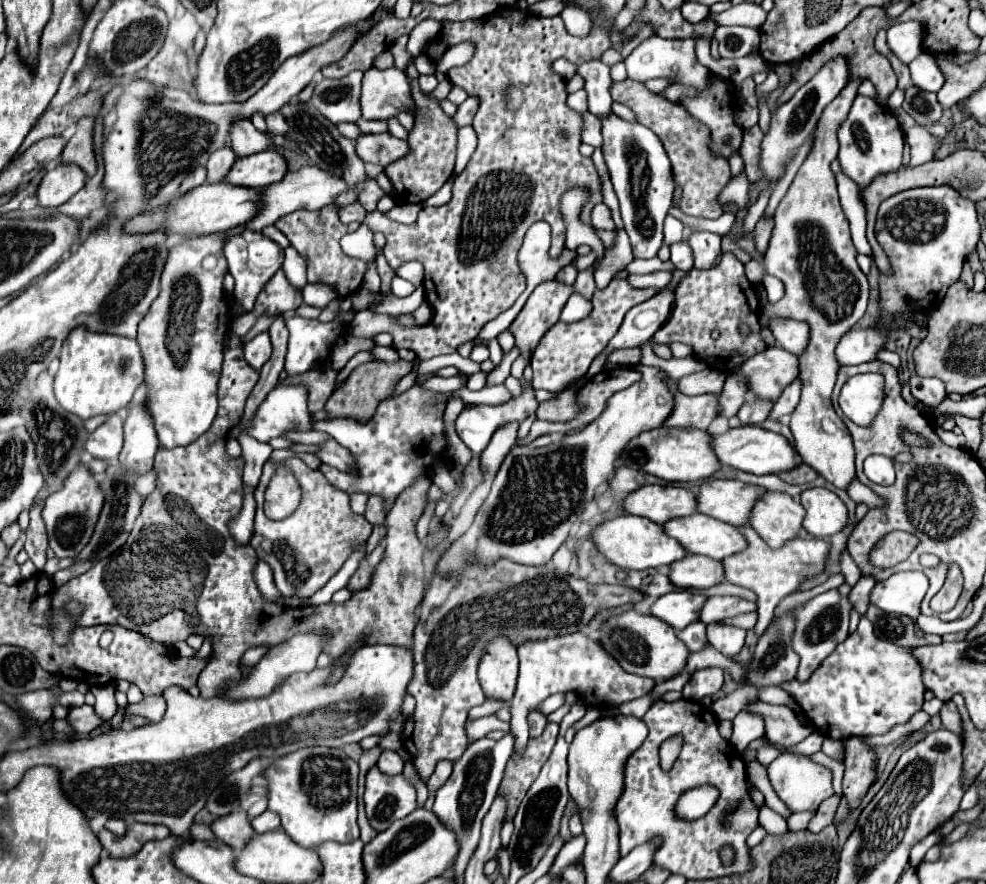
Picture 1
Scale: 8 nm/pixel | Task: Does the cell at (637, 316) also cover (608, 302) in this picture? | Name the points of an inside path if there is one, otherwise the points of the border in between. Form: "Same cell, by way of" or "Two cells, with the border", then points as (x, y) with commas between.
Two cells, with the border (585, 379), (591, 362), (594, 362), (594, 359), (607, 347), (613, 336), (617, 334), (625, 319), (625, 314), (633, 306), (645, 302), (648, 296)

